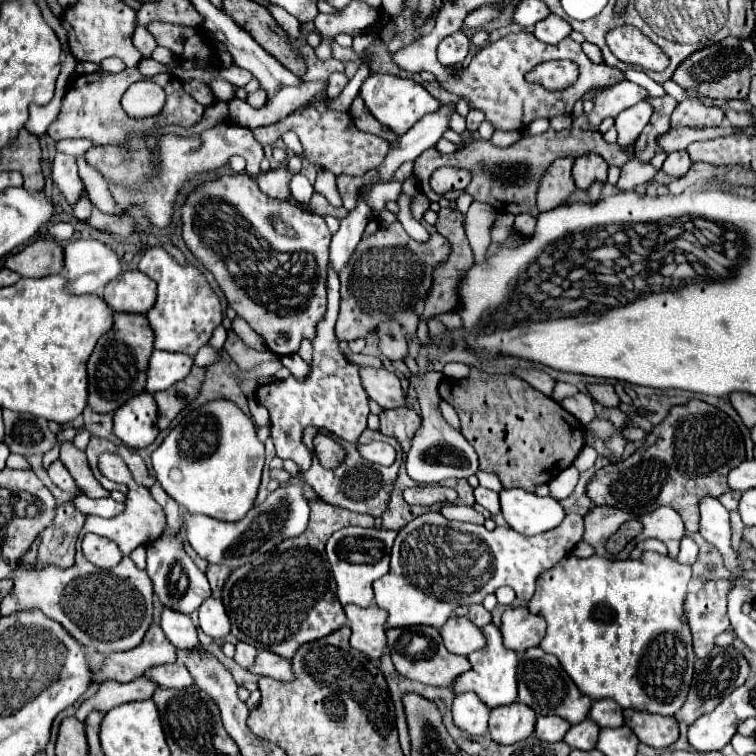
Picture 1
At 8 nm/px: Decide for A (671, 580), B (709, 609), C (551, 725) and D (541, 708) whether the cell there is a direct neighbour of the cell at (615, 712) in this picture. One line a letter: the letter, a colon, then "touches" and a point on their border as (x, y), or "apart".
A: touches (612, 699)
B: apart
C: apart
D: touches (589, 709)

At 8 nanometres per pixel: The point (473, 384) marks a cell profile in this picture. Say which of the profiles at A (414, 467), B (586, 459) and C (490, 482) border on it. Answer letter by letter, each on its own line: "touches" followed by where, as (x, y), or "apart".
A: touches (472, 447)
B: touches (578, 454)
C: touches (493, 474)

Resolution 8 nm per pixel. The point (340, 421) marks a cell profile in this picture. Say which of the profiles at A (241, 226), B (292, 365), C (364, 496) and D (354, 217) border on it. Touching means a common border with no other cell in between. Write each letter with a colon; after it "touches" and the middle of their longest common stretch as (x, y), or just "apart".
A: touches (325, 301)
B: touches (305, 375)
C: touches (348, 440)
D: touches (333, 267)

